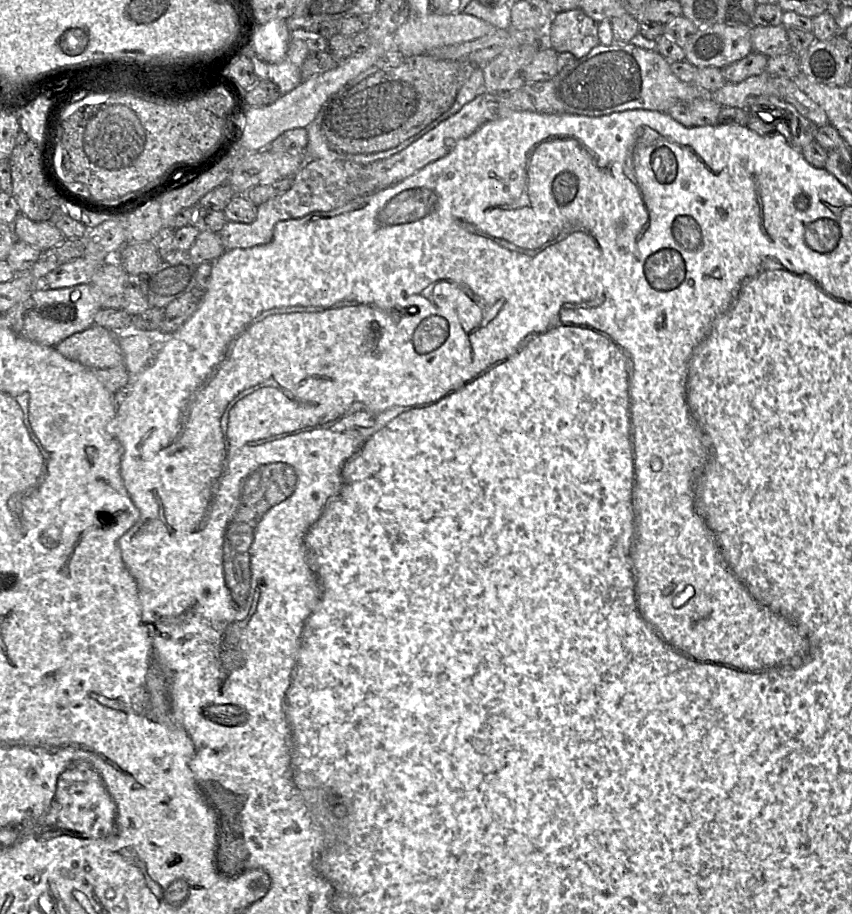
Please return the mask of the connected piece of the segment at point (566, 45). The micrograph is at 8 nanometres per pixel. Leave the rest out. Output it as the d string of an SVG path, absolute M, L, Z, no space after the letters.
M573 9L554 15L546 32L548 33L548 43L552 49L558 53L571 53L576 59L580 59L600 43L597 29L598 23L596 21L581 9Z

